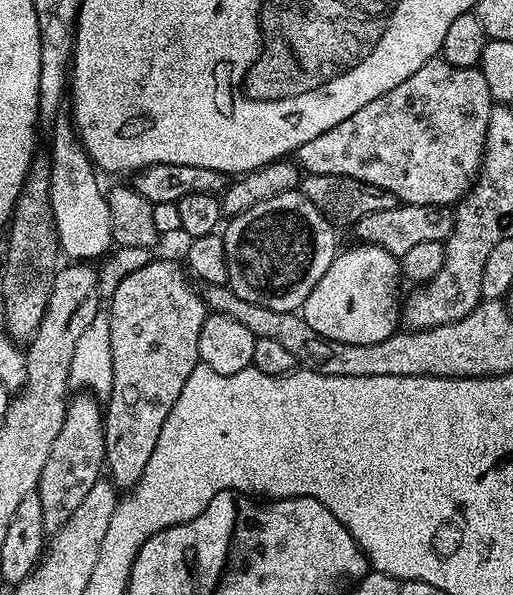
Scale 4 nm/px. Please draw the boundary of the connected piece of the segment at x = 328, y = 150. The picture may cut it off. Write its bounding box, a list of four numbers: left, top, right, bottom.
[293,56,492,207]

